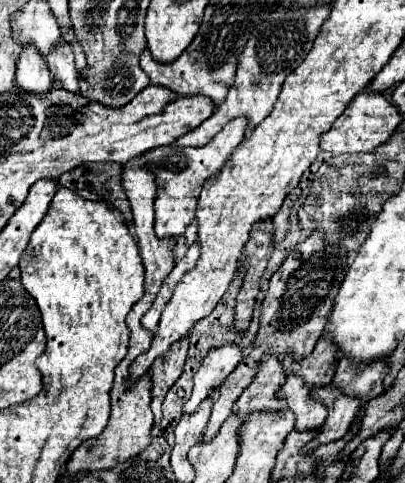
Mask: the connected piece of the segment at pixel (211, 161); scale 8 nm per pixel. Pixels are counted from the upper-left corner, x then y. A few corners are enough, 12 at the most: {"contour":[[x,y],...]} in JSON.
{"contour":[[235,118],[203,148],[143,154],[159,186],[155,234],[177,238],[195,220],[203,182],[241,144]]}

